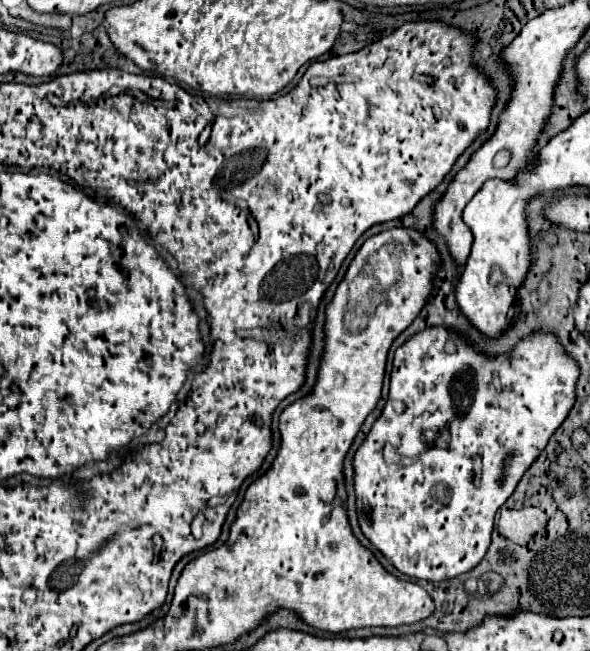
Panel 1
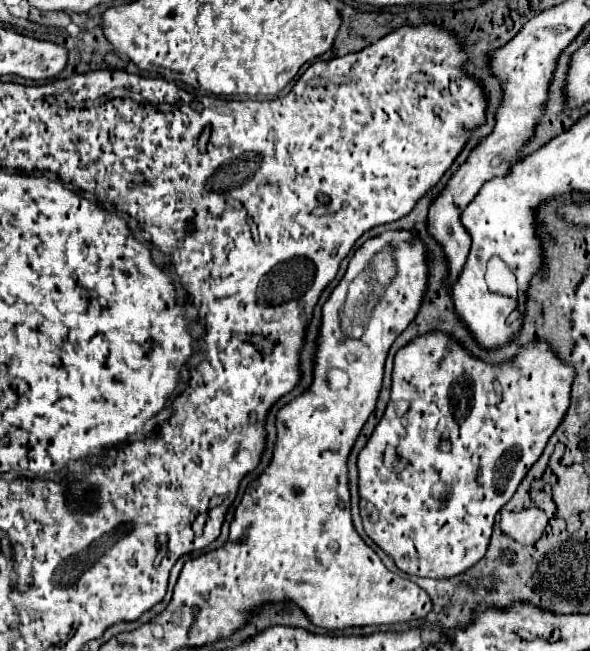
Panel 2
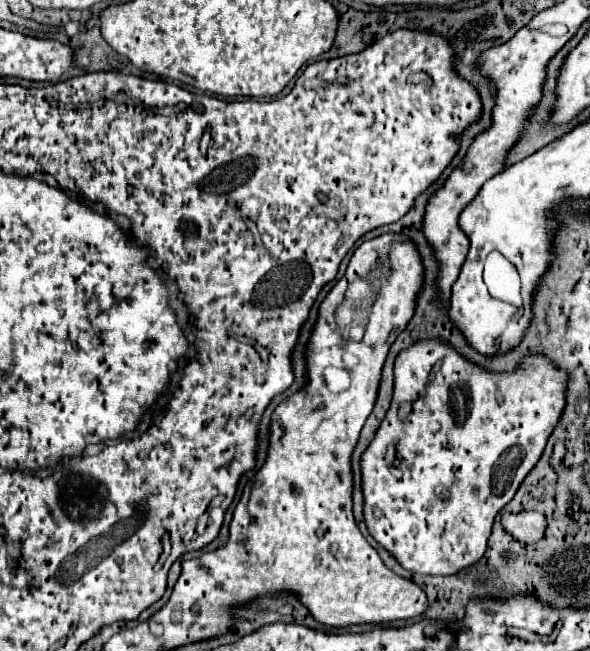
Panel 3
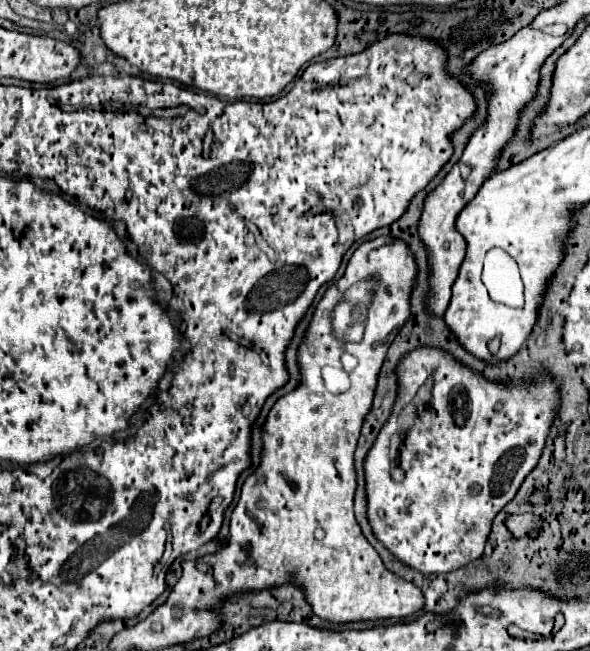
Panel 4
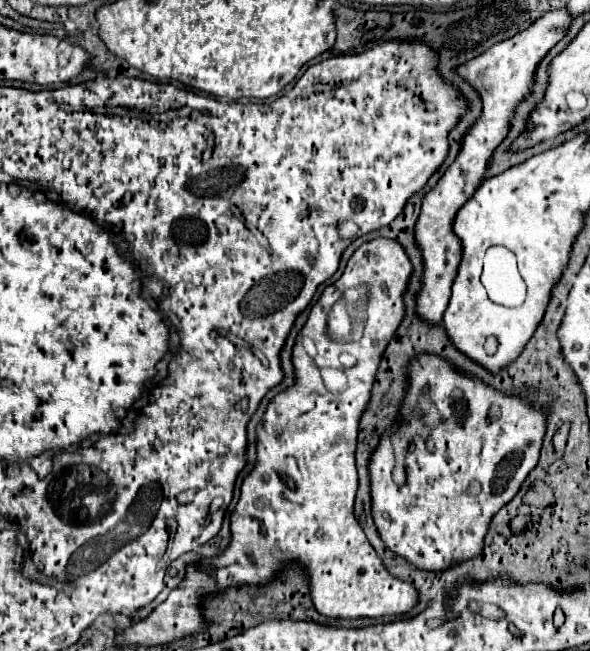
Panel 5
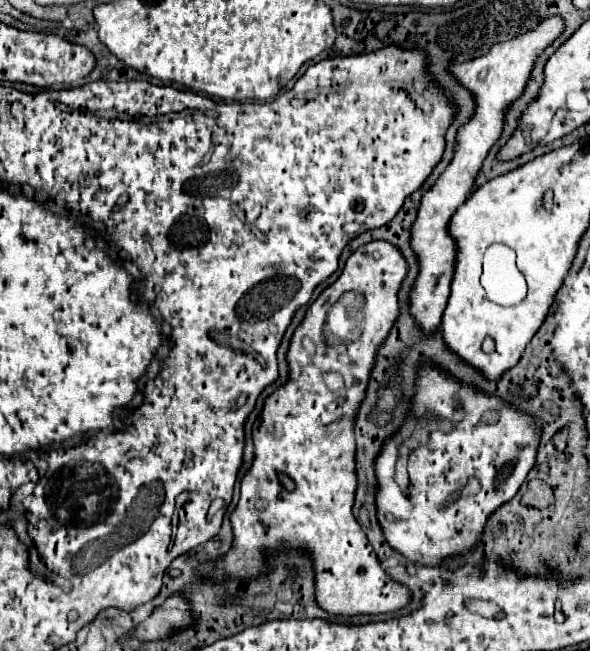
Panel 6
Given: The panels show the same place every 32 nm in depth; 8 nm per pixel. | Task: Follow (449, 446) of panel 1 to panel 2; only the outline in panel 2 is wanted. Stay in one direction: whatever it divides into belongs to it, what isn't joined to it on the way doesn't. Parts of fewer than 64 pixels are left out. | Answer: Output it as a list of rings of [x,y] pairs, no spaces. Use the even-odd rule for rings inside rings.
[[[442,332],[418,336],[408,346],[400,348],[396,352],[396,358],[394,358],[390,404],[388,404],[380,424],[376,426],[372,438],[368,440],[364,450],[358,454],[360,510],[362,510],[362,520],[364,520],[366,534],[396,562],[396,566],[400,570],[404,570],[408,574],[418,574],[418,576],[428,576],[428,578],[450,578],[450,576],[456,576],[456,574],[468,570],[470,566],[474,566],[486,554],[486,548],[488,548],[488,542],[490,542],[490,534],[492,534],[492,526],[494,526],[494,516],[514,496],[518,484],[524,480],[526,472],[536,464],[536,460],[540,458],[540,454],[542,454],[542,450],[544,450],[544,446],[548,442],[548,438],[552,436],[556,426],[562,422],[562,418],[564,418],[564,414],[568,410],[568,404],[570,404],[572,378],[574,378],[574,370],[568,364],[564,364],[562,360],[558,360],[556,354],[548,348],[548,344],[542,344],[542,342],[530,344],[528,348],[524,348],[514,358],[514,362],[510,366],[508,364],[506,366],[490,366],[490,364],[480,362],[480,360],[472,358],[470,354],[466,354],[456,342],[452,342]],[[398,400],[408,400],[410,402],[410,410],[402,418],[398,418],[398,414],[394,410],[394,404]],[[388,442],[393,443],[400,458],[408,460],[408,466],[400,474],[394,472],[394,468],[384,464],[384,450],[386,450]]]

